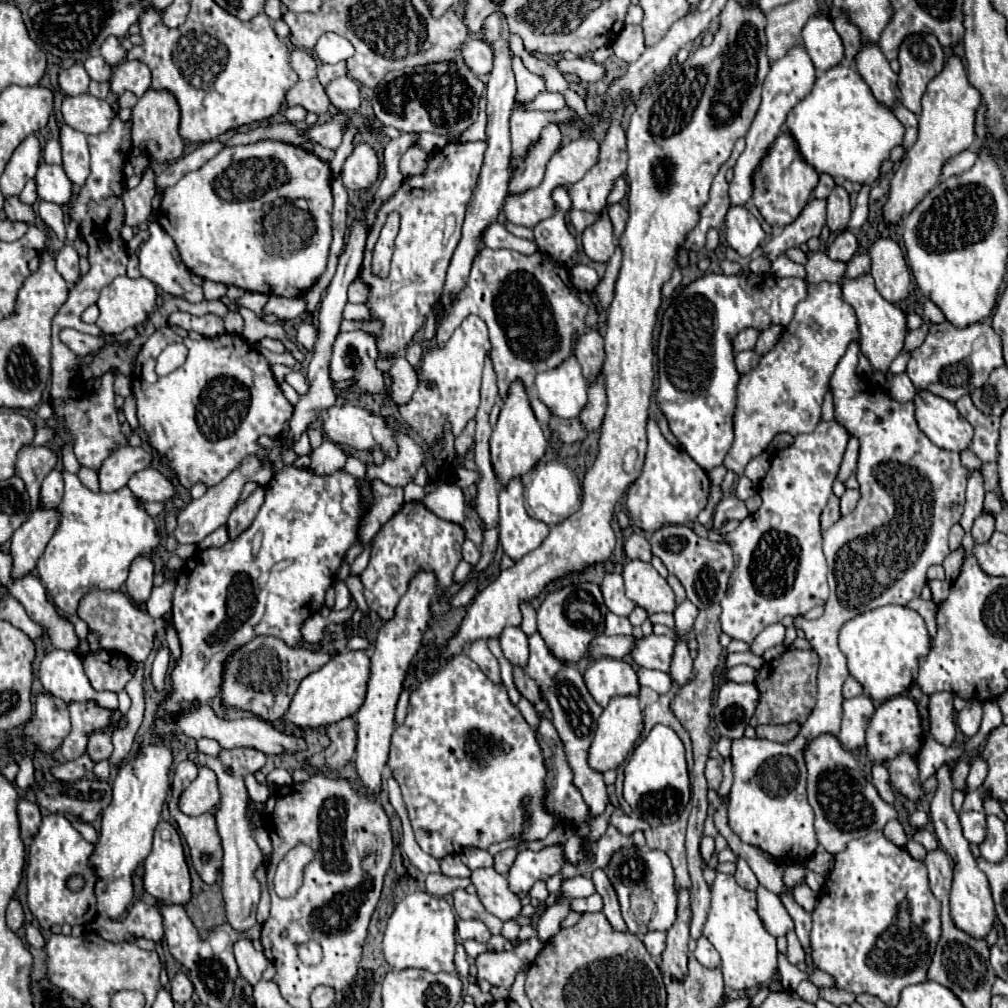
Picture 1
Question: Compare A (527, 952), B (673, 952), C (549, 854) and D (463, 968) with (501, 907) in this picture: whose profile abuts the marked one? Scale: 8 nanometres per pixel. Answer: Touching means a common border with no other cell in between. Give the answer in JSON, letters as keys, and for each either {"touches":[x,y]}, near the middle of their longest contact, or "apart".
{"A":"apart","B":"apart","C":{"touches":[509,887]},"D":"apart"}

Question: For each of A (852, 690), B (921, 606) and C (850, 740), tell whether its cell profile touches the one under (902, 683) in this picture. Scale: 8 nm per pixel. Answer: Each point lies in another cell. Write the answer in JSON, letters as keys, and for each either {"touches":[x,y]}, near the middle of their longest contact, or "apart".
{"A":{"touches":[858,681]},"B":{"touches":[921,618]},"C":{"touches":[870,697]}}

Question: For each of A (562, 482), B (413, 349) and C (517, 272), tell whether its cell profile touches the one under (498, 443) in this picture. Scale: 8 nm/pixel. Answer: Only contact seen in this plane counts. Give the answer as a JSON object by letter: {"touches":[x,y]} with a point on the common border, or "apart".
{"A":{"touches":[532,468]},"B":"apart","C":{"touches":[512,382]}}

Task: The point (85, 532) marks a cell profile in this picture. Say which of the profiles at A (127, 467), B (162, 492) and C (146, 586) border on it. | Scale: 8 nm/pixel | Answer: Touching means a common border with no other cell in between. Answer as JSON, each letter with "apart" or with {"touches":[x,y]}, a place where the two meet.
{"A":{"touches":[114,490]},"B":{"touches":[133,493]},"C":{"touches":[131,565]}}

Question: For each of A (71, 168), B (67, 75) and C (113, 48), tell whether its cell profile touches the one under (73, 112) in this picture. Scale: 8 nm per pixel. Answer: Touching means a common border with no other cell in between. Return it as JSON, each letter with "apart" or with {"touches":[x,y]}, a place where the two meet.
{"A":{"touches":[75,129]},"B":{"touches":[77,93]},"C":"apart"}

